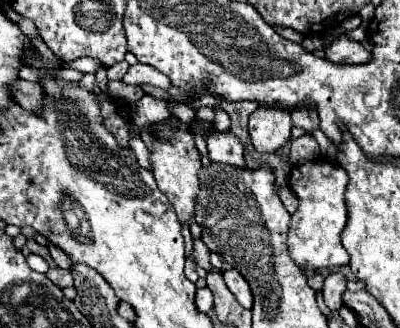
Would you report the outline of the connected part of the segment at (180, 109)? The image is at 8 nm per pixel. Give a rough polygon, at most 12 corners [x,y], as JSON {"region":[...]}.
{"region":[[175,103],[171,115],[185,125],[193,123],[193,109],[185,103]]}

